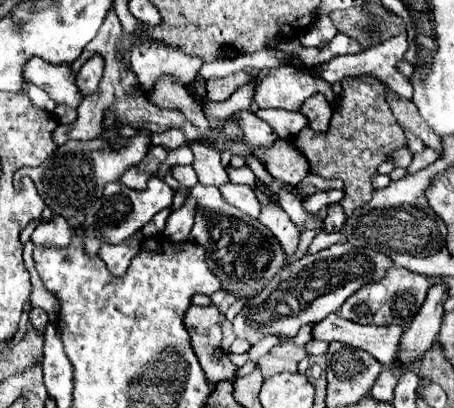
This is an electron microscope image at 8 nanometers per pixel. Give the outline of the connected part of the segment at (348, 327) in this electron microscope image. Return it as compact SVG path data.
M333 314L313 324L311 338L325 340L325 342L341 342L351 348L361 348L369 352L383 366L395 370L395 352L397 352L401 332L403 326L393 326L393 328L361 326Z

